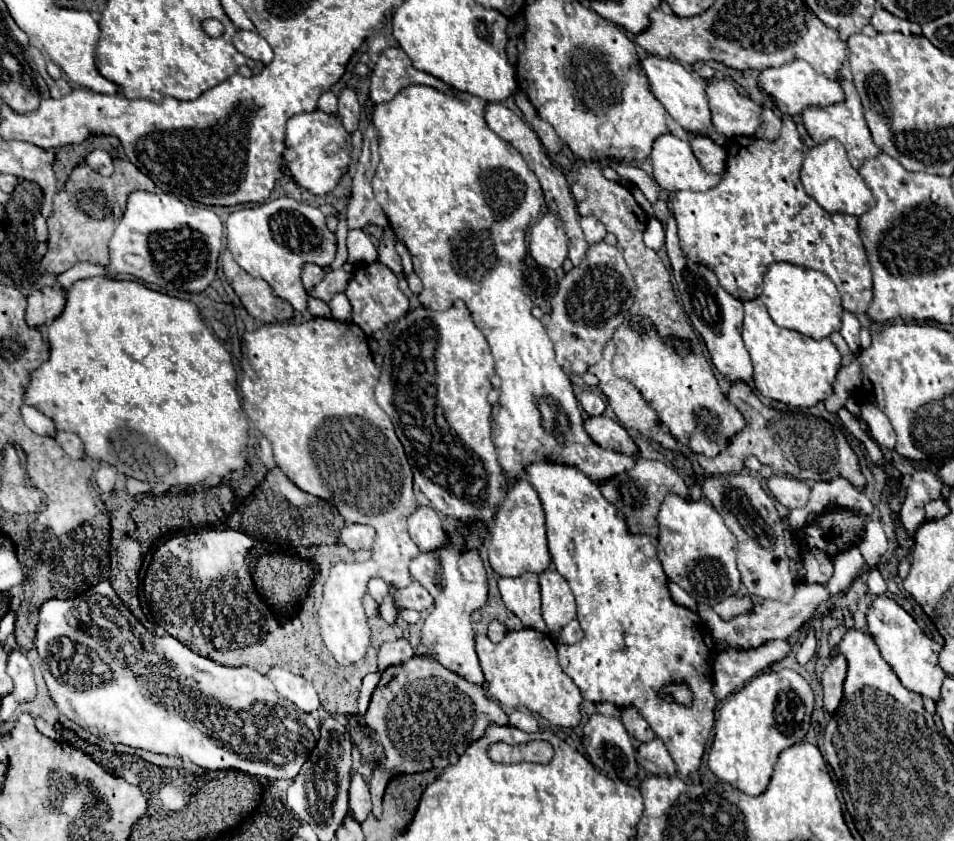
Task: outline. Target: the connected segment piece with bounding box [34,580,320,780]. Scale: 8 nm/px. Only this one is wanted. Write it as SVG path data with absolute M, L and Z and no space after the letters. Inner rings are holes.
M108 580L100 582L98 586L94 586L92 590L84 592L82 596L70 598L70 600L46 600L40 608L40 622L36 628L36 650L40 654L40 670L44 674L46 686L58 706L58 710L68 716L70 720L74 720L76 724L84 726L86 730L90 730L92 734L98 734L100 738L106 738L114 744L128 744L132 748L144 748L150 752L158 752L158 754L168 754L168 756L178 756L186 762L192 762L204 770L242 770L246 774L252 776L266 776L268 780L278 780L278 778L294 778L302 764L306 762L308 754L312 752L312 748L316 746L318 740L318 728L320 722L306 712L300 712L290 700L284 700L278 696L278 692L274 690L274 684L260 672L248 668L248 666L238 666L238 668L230 668L230 666L222 666L210 658L198 656L196 652L192 652L188 646L184 646L182 642L178 642L174 636L164 634L164 638L148 632L134 616L132 612L122 604L122 600L118 598L118 594L114 592L112 584ZM258 704L258 714L250 714L252 708L256 708Z

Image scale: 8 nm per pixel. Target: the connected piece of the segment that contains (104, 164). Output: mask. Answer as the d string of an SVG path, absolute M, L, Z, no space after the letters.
M94 150L88 158L86 158L86 164L92 166L94 170L98 170L102 176L112 176L114 172L114 160L108 152L104 150Z

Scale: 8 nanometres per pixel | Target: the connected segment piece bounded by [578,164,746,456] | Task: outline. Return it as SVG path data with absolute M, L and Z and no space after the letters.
M596 164L580 166L578 182L588 190L584 202L578 204L580 216L596 216L606 230L618 238L616 246L624 254L638 290L628 316L624 316L624 322L612 336L616 342L616 356L612 362L616 376L632 382L642 392L676 440L698 454L716 456L726 446L728 438L746 426L746 420L722 394L710 362L704 356L702 340L674 296L666 266L642 240L646 212L626 186L606 180Z

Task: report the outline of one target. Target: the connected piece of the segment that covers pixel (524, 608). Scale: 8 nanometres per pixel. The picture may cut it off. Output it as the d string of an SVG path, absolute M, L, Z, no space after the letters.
M524 572L518 578L498 578L498 588L506 608L514 612L526 628L548 634L548 628L540 612L538 574Z

